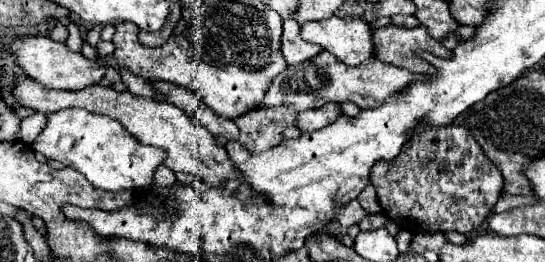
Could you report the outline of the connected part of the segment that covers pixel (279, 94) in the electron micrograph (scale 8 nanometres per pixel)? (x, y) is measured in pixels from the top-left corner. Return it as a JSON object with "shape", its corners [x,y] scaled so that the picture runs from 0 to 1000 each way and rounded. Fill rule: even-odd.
{"shape":[[[587,198],[576,221],[550,237],[543,252],[525,252],[492,328],[484,374],[470,397],[470,412],[492,405],[539,405],[543,420],[569,420],[587,412],[598,389],[631,389],[642,382],[661,412],[690,412],[697,382],[730,351],[741,321],[763,305],[763,282],[741,260],[719,260],[716,244],[697,244],[690,229],[668,237],[657,252],[624,244],[606,198]]]}

